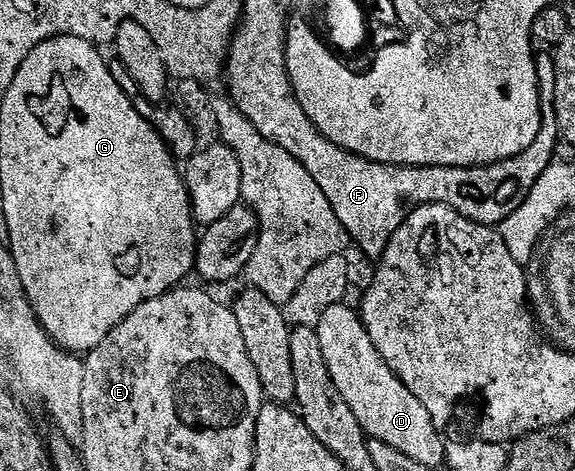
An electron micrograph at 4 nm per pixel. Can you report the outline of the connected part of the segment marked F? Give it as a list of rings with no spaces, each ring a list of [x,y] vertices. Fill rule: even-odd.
[[[339,144],[329,146],[329,195],[331,208],[335,210],[339,221],[343,224],[355,243],[355,246],[366,254],[369,260],[377,260],[377,250],[385,250],[387,244],[393,239],[393,234],[409,218],[412,210],[420,206],[430,206],[438,202],[444,206],[450,206],[452,210],[458,210],[464,218],[473,214],[473,172],[471,168],[459,168],[458,166],[388,166],[367,160],[358,154],[347,152],[339,148]]]

